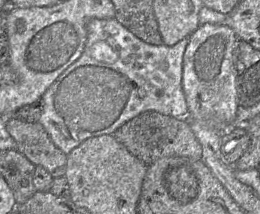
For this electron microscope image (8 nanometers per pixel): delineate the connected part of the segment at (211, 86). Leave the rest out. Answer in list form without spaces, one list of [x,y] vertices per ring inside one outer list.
[[[207,23],[199,26],[189,36],[183,58],[182,87],[188,106],[187,120],[202,146],[201,160],[223,186],[224,180],[231,180],[231,171],[234,171],[234,166],[222,160],[220,141],[224,133],[209,129],[209,121],[233,123],[236,118],[239,105],[233,51],[238,40],[229,26]]]

